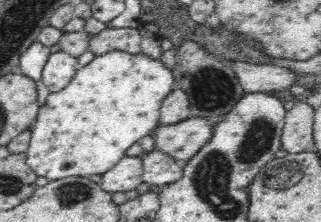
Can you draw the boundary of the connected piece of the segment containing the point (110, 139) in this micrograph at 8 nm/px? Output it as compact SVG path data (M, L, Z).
M112 51L95 56L92 62L77 70L64 90L51 93L39 109L26 152L28 166L36 176L44 176L48 182L66 177L102 176L113 169L135 142L158 127L163 101L176 87L173 73L160 60L153 60L143 53Z

